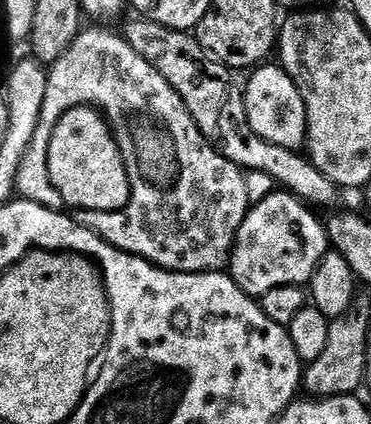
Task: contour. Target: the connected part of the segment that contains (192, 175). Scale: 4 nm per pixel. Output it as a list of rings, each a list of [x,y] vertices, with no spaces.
[[[82,28],[66,46],[60,59],[52,62],[45,103],[37,123],[40,131],[34,134],[23,163],[19,163],[17,193],[24,200],[38,201],[40,205],[50,207],[61,201],[61,192],[49,182],[43,164],[43,154],[47,148],[46,135],[53,132],[58,119],[58,114],[53,113],[53,105],[61,105],[62,110],[74,109],[76,105],[92,105],[100,109],[110,122],[129,121],[129,141],[133,144],[133,157],[131,153],[127,161],[131,170],[129,201],[123,211],[86,209],[80,214],[81,224],[96,231],[103,240],[110,241],[117,249],[134,253],[163,269],[221,271],[226,268],[235,244],[235,235],[245,221],[245,214],[251,209],[246,174],[240,165],[227,160],[217,148],[210,145],[203,131],[199,131],[195,119],[191,119],[191,111],[187,111],[175,87],[163,79],[161,72],[146,57],[140,57],[120,32]]]

